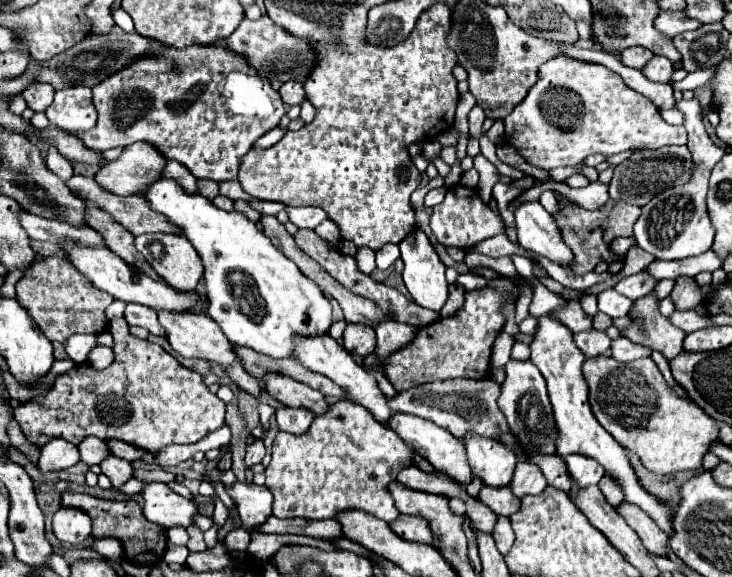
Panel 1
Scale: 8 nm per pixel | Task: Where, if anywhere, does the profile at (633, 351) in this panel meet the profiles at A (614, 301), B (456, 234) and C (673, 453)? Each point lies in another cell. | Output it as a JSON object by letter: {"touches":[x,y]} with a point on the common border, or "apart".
{"A":"apart","B":"apart","C":{"touches":[629,361]}}

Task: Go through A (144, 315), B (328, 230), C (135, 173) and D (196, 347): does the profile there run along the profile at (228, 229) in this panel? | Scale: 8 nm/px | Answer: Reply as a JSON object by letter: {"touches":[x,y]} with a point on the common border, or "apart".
{"A":"apart","B":"apart","C":{"touches":[147,185]},"D":{"touches":[220,327]}}

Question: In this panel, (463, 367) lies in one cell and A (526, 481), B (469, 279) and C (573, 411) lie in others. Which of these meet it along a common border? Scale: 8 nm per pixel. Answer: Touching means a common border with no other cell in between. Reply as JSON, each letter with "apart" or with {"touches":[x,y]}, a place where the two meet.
{"A":"apart","B":{"touches":[476,288]},"C":"apart"}

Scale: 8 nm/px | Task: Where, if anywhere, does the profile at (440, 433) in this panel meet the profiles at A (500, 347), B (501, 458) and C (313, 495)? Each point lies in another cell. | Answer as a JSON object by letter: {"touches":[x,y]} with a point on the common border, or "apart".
{"A":"apart","B":{"touches":[466,457]},"C":{"touches":[400,438]}}

